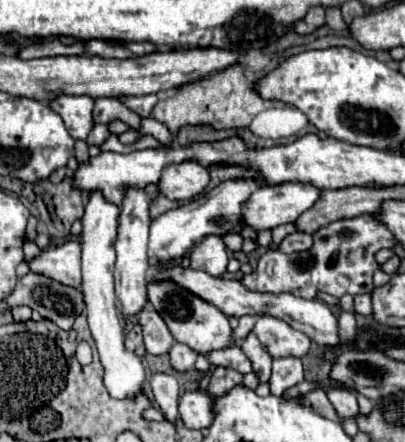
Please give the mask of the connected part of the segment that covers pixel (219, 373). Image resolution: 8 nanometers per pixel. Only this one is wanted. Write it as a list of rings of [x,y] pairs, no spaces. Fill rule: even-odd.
[[[215,367],[213,371],[213,377],[211,377],[211,383],[209,383],[209,393],[219,397],[219,395],[225,395],[231,387],[239,385],[243,381],[243,375],[235,369],[227,369],[227,367]]]

